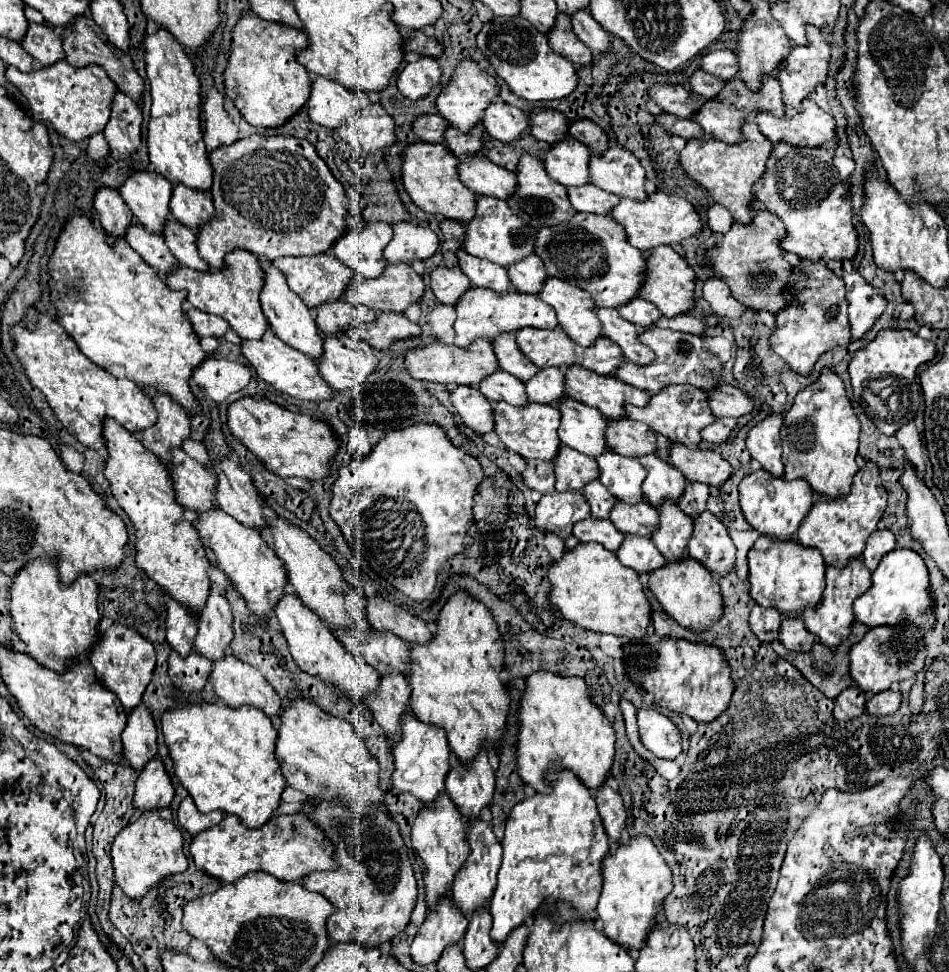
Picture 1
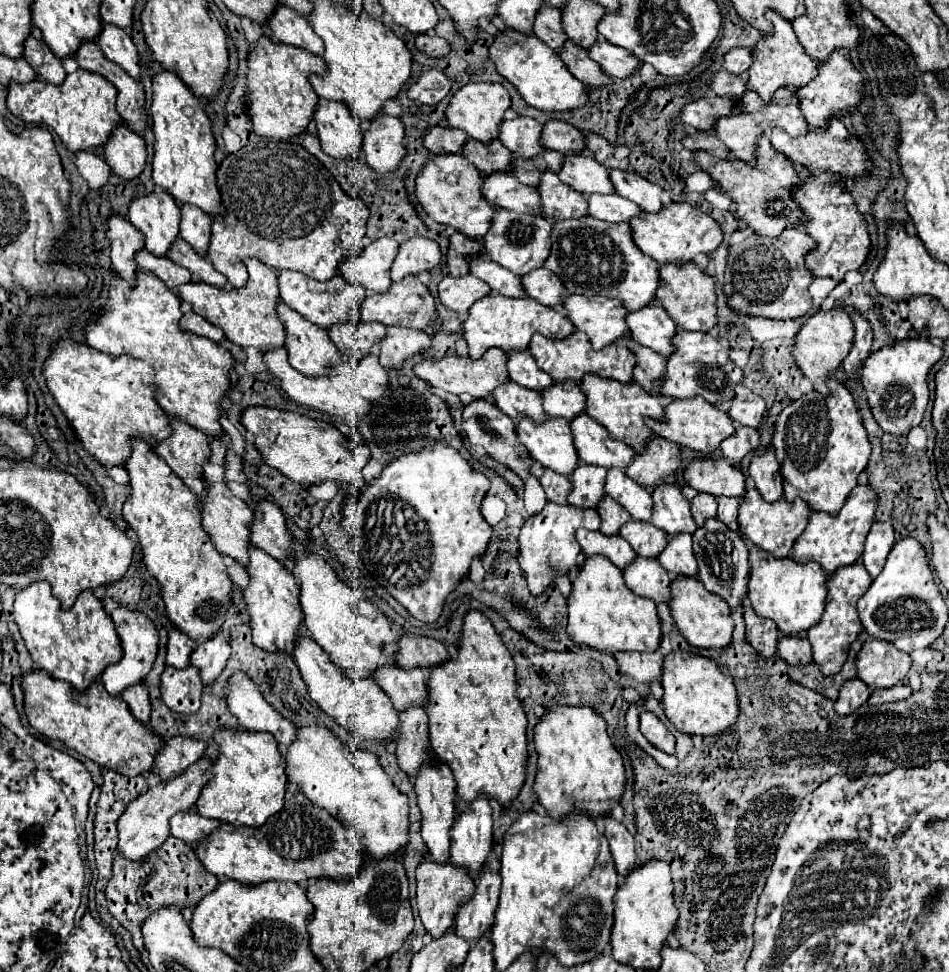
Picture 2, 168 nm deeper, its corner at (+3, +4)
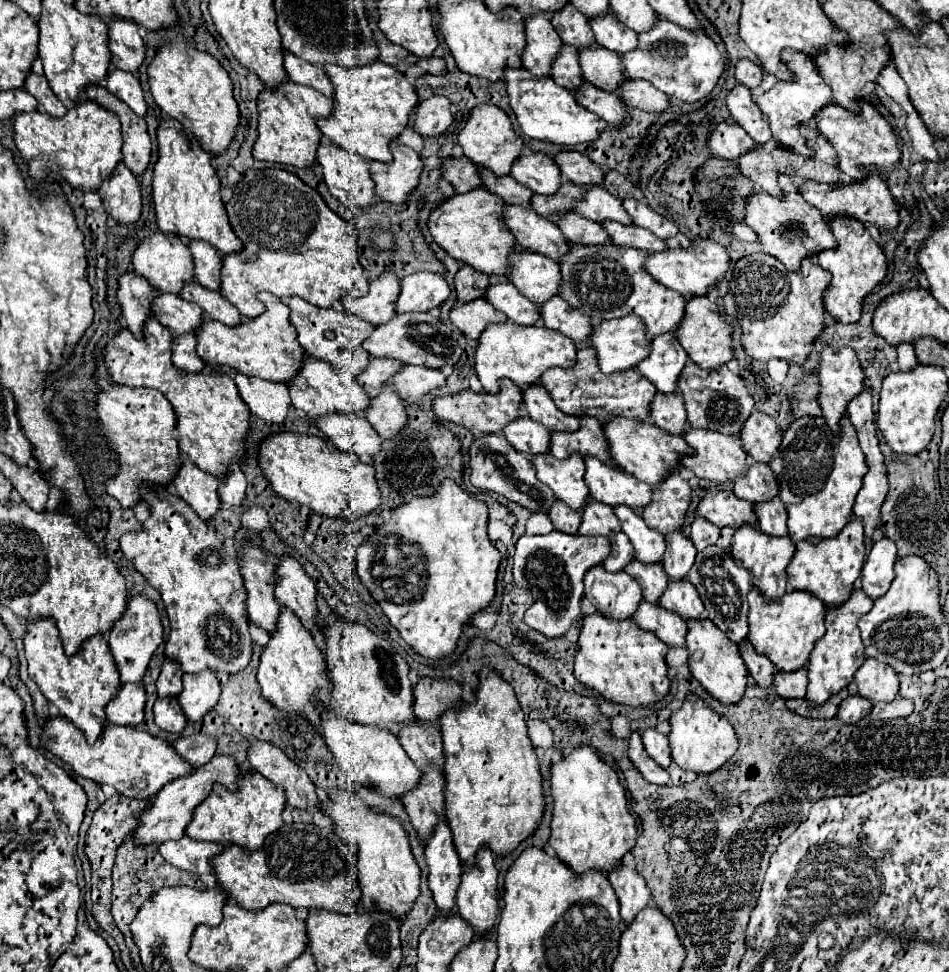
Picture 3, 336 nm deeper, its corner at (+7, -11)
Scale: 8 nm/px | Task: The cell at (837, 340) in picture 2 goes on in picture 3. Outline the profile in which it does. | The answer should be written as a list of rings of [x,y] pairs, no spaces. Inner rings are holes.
[[[827,346],[821,352],[821,364],[817,370],[817,378],[819,378],[819,404],[823,410],[823,418],[825,418],[827,426],[831,428],[831,432],[835,432],[835,436],[839,436],[839,420],[847,414],[849,400],[853,400],[855,396],[859,396],[865,390],[863,368],[851,348]]]

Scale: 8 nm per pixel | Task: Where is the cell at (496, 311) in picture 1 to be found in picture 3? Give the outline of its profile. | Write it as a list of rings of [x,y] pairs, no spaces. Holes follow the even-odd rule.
[[[511,322],[503,324],[491,324],[481,334],[477,352],[475,352],[475,370],[489,394],[499,392],[499,382],[503,378],[509,378],[521,388],[529,388],[539,382],[541,374],[549,368],[573,368],[577,362],[577,348],[571,338],[563,336],[561,332],[539,328],[539,326],[517,326]]]

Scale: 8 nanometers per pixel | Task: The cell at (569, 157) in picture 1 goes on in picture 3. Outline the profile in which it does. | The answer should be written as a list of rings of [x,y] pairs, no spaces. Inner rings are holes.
[[[589,186],[587,188],[587,198],[577,204],[575,208],[581,216],[593,220],[593,222],[605,222],[605,220],[615,220],[625,226],[631,224],[631,216],[625,212],[623,204],[619,198],[611,196],[605,192],[603,186]]]

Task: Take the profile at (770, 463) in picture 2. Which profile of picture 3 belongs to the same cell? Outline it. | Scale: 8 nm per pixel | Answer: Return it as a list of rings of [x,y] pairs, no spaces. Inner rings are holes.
[[[779,498],[755,506],[759,528],[769,536],[787,536],[787,512]]]

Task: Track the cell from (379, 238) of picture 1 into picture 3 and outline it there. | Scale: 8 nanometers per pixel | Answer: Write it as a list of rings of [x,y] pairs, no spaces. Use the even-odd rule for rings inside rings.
[[[387,268],[375,282],[369,284],[369,294],[363,298],[345,298],[345,312],[373,324],[387,324],[395,316],[397,296],[401,292],[397,276]]]

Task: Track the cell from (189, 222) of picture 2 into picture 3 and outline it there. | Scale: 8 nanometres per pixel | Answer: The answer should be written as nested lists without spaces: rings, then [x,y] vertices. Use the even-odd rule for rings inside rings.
[[[191,240],[189,250],[195,260],[195,280],[203,288],[219,290],[221,288],[221,264],[223,264],[221,254],[213,246],[201,240]]]

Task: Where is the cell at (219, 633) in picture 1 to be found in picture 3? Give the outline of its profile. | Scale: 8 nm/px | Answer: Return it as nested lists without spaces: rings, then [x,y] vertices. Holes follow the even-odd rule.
[[[209,672],[183,674],[183,692],[179,694],[179,704],[189,722],[197,722],[205,716],[219,700],[221,686],[217,676]]]

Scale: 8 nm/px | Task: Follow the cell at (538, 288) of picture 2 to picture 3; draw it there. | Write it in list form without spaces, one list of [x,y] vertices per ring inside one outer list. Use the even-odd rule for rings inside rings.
[[[553,296],[541,306],[541,318],[547,328],[569,336],[573,342],[589,342],[589,332],[593,332],[591,318],[569,306],[561,296]]]

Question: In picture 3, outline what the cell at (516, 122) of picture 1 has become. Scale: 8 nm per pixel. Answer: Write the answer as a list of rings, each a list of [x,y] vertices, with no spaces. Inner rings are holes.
[[[523,152],[521,160],[513,164],[511,178],[531,188],[535,194],[557,194],[561,186],[561,172],[555,160],[539,152]]]

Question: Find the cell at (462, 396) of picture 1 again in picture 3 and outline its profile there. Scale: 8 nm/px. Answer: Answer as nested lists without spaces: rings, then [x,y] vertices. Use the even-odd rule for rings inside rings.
[[[485,434],[481,438],[475,438],[469,450],[469,464],[471,464],[471,484],[477,490],[497,492],[507,500],[517,502],[521,508],[529,512],[549,514],[549,508],[557,500],[553,496],[553,490],[547,488],[541,480],[537,480],[531,458],[523,452],[517,452],[501,434]]]

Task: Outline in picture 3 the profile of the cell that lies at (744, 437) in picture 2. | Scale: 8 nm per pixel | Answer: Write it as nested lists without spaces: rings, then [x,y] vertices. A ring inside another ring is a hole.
[[[753,464],[747,472],[747,476],[735,480],[733,492],[741,500],[749,500],[751,504],[759,504],[765,500],[771,500],[779,496],[779,484],[777,478],[773,476],[773,470],[769,464]]]

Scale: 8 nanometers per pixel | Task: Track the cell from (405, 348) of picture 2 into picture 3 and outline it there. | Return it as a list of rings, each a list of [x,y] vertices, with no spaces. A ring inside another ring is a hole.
[[[403,366],[403,370],[391,378],[391,384],[397,388],[399,396],[409,402],[417,404],[421,398],[437,388],[445,386],[447,376],[441,370],[433,368],[423,368],[423,366]]]

